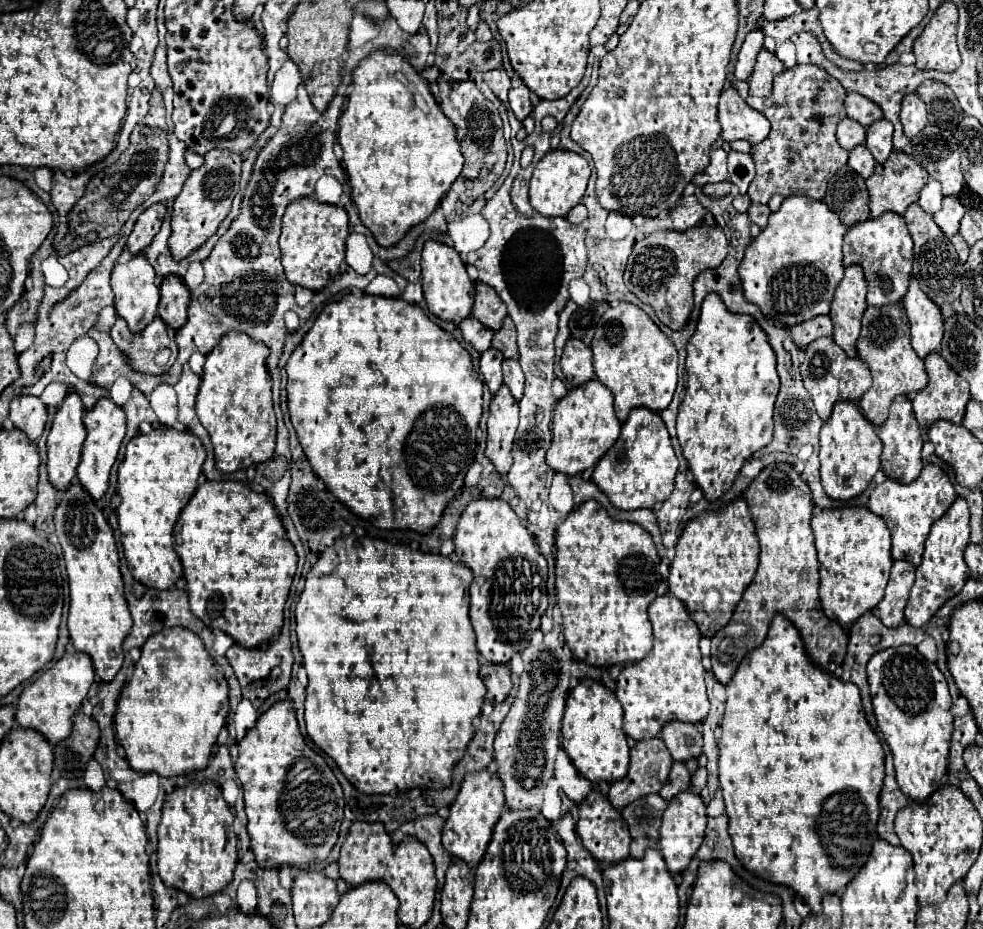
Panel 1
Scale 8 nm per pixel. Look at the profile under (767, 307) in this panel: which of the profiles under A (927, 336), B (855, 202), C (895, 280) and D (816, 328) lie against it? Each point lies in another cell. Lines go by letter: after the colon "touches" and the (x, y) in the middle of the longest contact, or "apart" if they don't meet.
A: apart
B: touches (836, 213)
C: touches (841, 248)
D: touches (809, 319)

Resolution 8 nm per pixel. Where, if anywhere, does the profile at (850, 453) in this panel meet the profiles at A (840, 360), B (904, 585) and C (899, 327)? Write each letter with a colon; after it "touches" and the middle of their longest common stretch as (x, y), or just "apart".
A: touches (839, 401)
B: apart
C: touches (865, 417)

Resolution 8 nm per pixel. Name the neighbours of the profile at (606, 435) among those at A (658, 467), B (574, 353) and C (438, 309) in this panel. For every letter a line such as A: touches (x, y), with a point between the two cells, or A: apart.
A: touches (610, 446)
B: touches (583, 384)
C: apart

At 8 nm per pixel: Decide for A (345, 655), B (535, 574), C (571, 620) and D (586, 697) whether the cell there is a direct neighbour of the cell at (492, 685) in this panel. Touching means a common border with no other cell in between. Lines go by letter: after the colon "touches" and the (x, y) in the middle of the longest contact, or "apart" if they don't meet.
A: touches (482, 681)
B: touches (497, 663)
C: apart
D: apart

